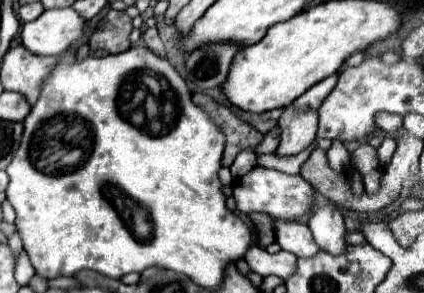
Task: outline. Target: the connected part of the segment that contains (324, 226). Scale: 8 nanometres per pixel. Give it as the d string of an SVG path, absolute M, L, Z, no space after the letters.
M323 200L323 202L327 204L319 204L315 206L315 210L311 210L309 228L321 250L329 254L341 254L347 246L345 242L347 230L343 224L343 214L329 200Z

